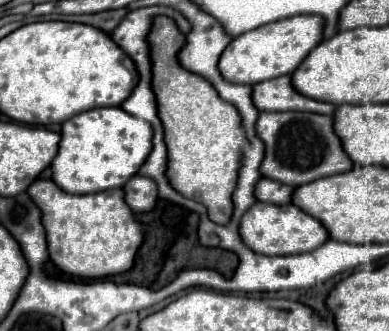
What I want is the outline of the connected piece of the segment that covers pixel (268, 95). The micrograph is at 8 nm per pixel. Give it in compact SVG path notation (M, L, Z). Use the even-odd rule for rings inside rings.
M282 75L270 81L256 83L252 87L252 101L260 111L312 111L334 115L336 105L300 95L290 81L290 75Z

